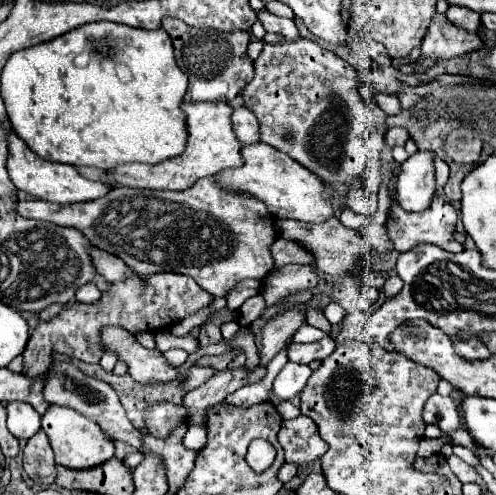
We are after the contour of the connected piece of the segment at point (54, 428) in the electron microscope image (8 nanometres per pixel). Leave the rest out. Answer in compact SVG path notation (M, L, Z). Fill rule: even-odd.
M52 404L46 410L46 414L42 416L42 430L46 432L46 436L52 444L58 466L66 466L66 468L74 468L74 470L94 468L94 464L104 464L116 452L114 440L110 440L110 436L106 436L102 432L102 428L98 428L98 424L94 424L92 420L88 420L86 416L82 416L80 412L76 412L72 408Z

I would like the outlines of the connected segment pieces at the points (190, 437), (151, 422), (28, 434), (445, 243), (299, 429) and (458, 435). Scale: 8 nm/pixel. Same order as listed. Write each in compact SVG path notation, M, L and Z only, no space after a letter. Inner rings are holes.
M202 422L198 424L190 424L184 434L184 446L192 448L192 450L202 450L206 446L206 426Z
M156 404L156 406L148 406L146 416L148 416L148 428L150 434L156 438L166 438L176 426L186 424L186 420L182 422L182 416L188 410L182 404Z
M24 402L8 404L8 430L12 436L28 440L40 430L40 414Z
M440 194L434 196L432 206L424 212L404 212L396 200L392 200L392 214L388 218L388 236L396 244L398 252L408 252L410 248L416 248L418 244L434 244L448 252L462 252L464 246L454 240L454 228L456 228L458 214L454 206Z
M308 416L282 422L278 440L286 452L286 462L298 466L322 458L328 450L328 444L320 438L316 424Z
M432 394L424 406L424 422L426 424L436 424L440 426L442 432L450 434L454 444L460 444L464 448L476 450L470 434L466 434L466 428L460 426L456 404L452 398L444 398L440 394Z

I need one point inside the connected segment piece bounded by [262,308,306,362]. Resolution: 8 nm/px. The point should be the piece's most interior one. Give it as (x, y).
(274, 335)

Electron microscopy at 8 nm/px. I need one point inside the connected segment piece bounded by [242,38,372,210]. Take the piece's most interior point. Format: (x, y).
(298, 89)

